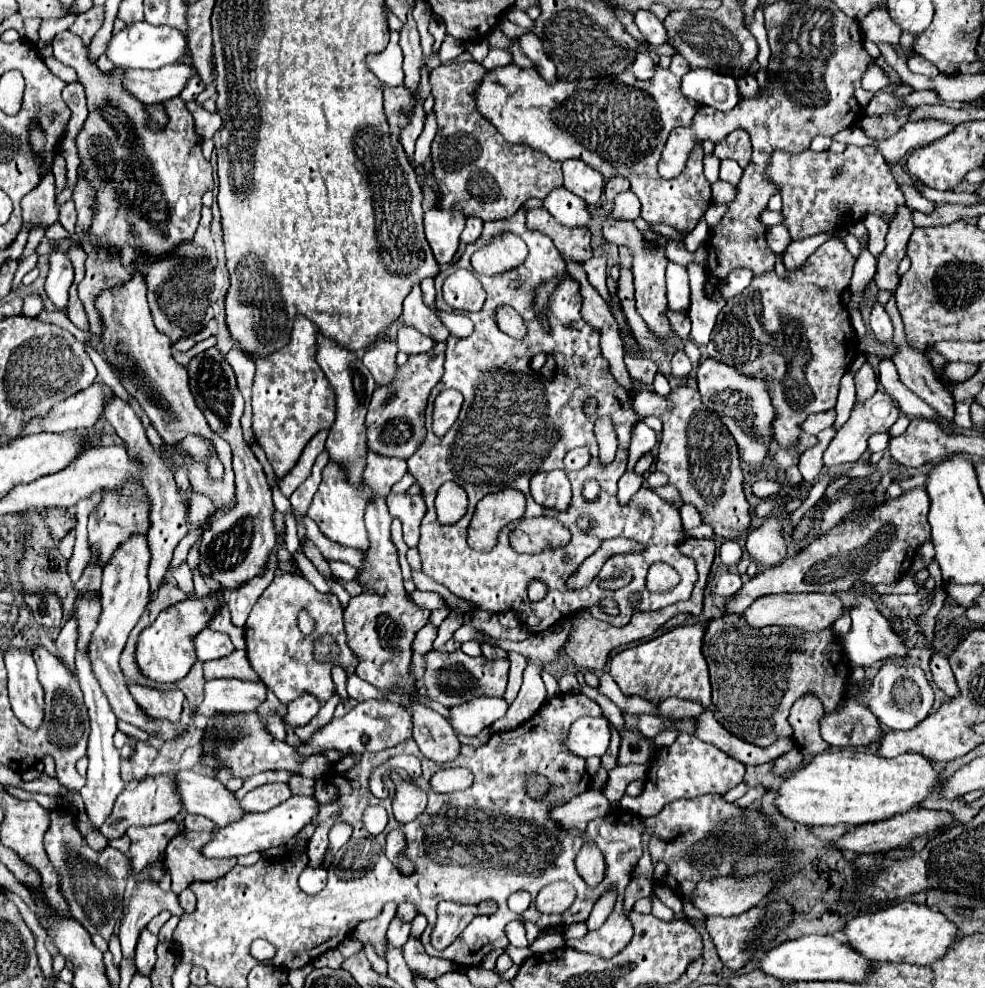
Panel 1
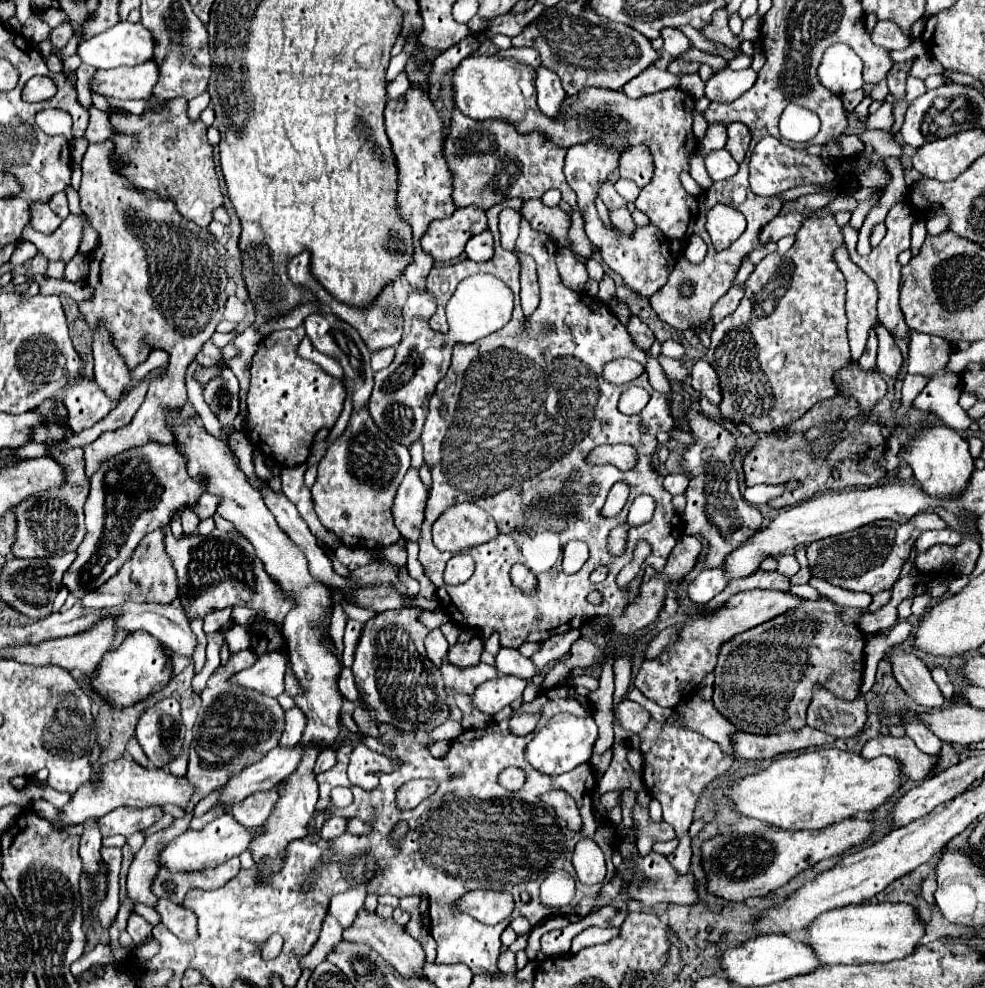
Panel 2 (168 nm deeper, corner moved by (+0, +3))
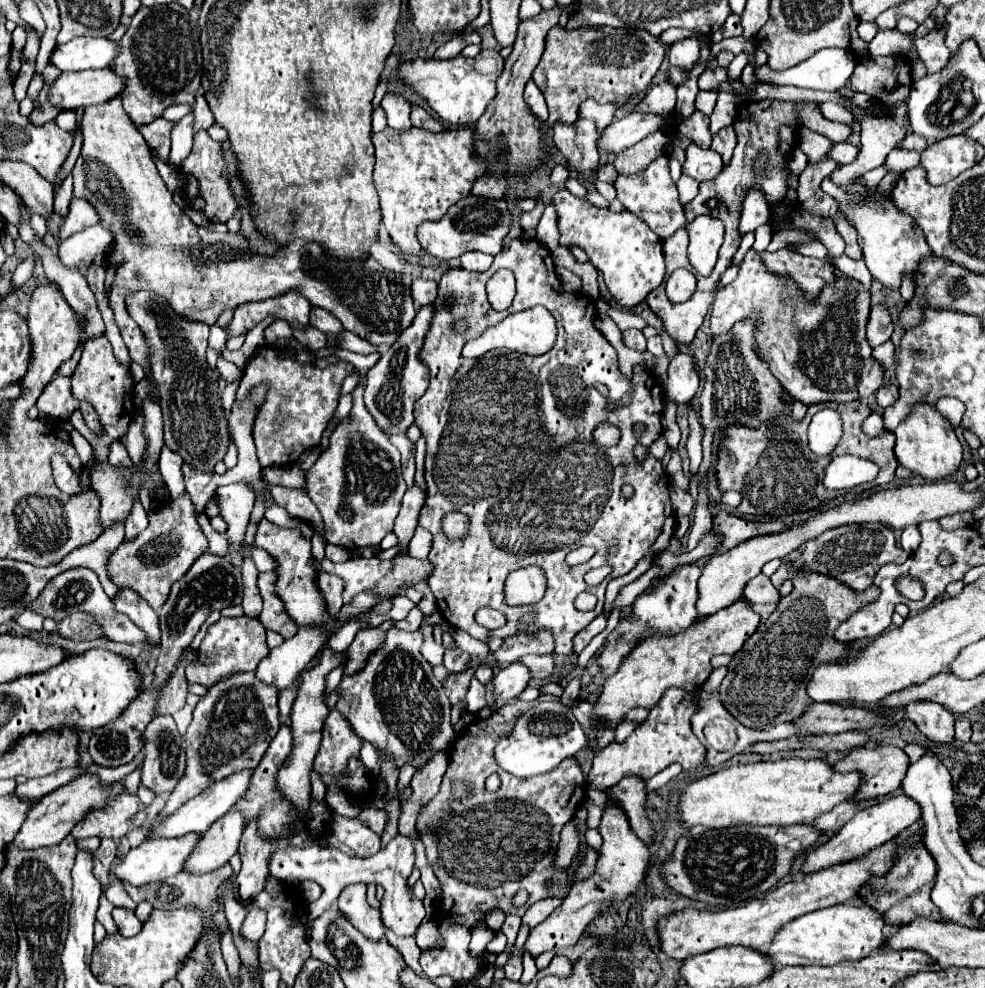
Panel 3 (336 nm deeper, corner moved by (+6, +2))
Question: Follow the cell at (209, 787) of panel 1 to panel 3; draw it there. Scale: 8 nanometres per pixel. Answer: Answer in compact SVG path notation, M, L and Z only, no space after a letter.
M87 775L87 779L79 779L79 783L69 783L67 787L61 787L59 791L45 795L33 809L29 809L25 823L21 825L19 833L13 839L15 847L17 849L39 849L39 847L59 845L63 841L63 837L71 833L71 827L87 813L87 809L103 805L107 801L107 797L117 795L117 793L121 793L119 783L115 783L111 787L99 787L99 783L95 783L95 779L91 779L91 775Z

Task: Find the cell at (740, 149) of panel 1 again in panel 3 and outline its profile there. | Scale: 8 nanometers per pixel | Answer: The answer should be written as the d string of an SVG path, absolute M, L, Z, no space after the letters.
M727 125L719 133L713 135L711 149L721 155L723 165L729 165L731 163L731 155L733 155L735 143L737 143L737 137L735 137L735 131L733 131L733 125Z

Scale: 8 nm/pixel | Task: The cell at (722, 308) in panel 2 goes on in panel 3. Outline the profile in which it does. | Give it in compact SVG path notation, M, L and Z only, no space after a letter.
M749 249L739 265L737 279L729 283L723 291L719 291L715 297L711 309L711 333L727 333L737 321L743 321L753 311L757 311L759 323L755 331L755 353L769 365L769 371L781 381L783 387L787 387L793 397L797 397L805 405L811 405L815 401L815 395L873 395L883 385L885 367L871 355L873 347L869 345L865 335L869 303L871 291L849 275L835 277L835 283L825 285L819 297L807 299L793 279L767 271L761 261L761 255Z

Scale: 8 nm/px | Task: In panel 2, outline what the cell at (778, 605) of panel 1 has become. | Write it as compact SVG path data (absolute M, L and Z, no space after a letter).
M777 590L739 592L733 598L729 598L729 604L725 604L717 614L689 618L681 630L681 640L677 642L677 646L671 646L665 654L661 654L661 658L655 658L653 662L643 662L633 684L655 704L673 708L683 698L693 694L699 682L705 678L705 674L713 670L721 642L727 642L729 638L749 628L755 628L771 618L777 618L785 614L787 610L799 606L801 602L803 598L791 592L777 592Z

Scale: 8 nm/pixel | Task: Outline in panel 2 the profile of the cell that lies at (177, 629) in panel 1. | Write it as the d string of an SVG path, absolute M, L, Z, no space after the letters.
M141 630L129 634L123 644L117 650L111 650L111 654L101 660L101 666L91 682L91 686L101 694L113 700L115 706L129 706L141 698L147 698L159 690L163 690L171 676L167 674L167 666L171 664L169 650L163 646L163 642L157 642L151 634L145 634Z

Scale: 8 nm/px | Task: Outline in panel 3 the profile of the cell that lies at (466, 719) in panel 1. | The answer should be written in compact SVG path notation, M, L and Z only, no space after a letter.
M515 661L497 673L497 677L493 681L495 697L509 701L509 699L517 697L529 685L529 681L531 681L531 671L523 663Z

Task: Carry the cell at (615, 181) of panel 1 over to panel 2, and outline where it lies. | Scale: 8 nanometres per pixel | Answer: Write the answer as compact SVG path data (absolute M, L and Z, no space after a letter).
M637 146L627 150L619 158L619 176L625 180L633 180L639 188L643 188L653 176L653 158L645 146Z

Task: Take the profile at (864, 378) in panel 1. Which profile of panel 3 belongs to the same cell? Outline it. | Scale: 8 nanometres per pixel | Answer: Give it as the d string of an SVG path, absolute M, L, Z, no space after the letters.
M875 305L869 315L867 323L867 339L871 347L877 347L879 343L885 343L893 333L893 323L889 317L889 311L883 305Z

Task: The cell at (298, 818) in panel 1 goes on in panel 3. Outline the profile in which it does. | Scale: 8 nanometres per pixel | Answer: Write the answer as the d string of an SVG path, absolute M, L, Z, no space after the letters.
M185 835L183 839L147 839L141 845L129 849L129 853L111 869L113 875L129 885L147 885L159 879L167 879L175 873L183 871L183 859L187 859L191 847L199 841L199 835Z

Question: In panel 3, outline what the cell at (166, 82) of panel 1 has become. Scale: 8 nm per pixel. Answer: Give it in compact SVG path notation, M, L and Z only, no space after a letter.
M89 69L77 73L61 73L49 89L47 101L59 109L79 109L105 103L111 95L123 91L123 81L111 69Z

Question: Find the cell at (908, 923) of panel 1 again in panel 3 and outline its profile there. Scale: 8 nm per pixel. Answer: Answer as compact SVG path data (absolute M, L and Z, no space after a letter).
M835 905L829 909L819 909L797 917L795 921L781 927L773 941L759 951L771 959L771 965L831 965L851 959L863 959L863 955L873 955L881 951L883 945L883 917L871 907L857 905Z

